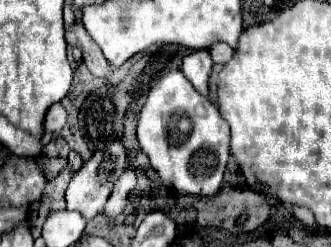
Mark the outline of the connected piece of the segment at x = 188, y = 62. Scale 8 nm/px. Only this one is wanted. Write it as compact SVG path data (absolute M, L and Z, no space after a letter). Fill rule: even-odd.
M198 50L194 54L184 56L182 72L202 96L208 96L208 80L212 72L212 58L208 50Z

